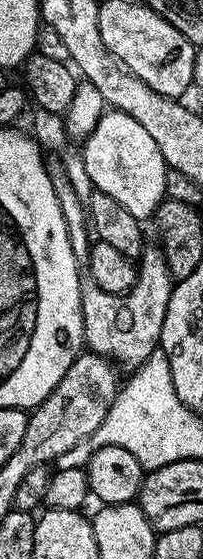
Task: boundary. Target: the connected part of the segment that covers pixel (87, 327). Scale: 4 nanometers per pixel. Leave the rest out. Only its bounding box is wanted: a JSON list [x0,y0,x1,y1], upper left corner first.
[81,245,175,369]

